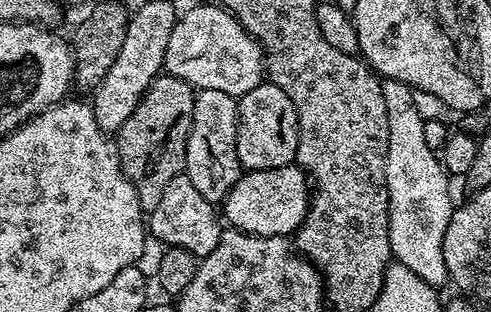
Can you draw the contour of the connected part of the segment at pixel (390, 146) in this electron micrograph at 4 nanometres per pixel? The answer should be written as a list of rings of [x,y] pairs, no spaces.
[[[395,99],[387,107],[387,159],[385,160],[385,186],[389,192],[389,252],[397,257],[402,266],[413,271],[413,276],[421,278],[426,285],[441,287],[449,281],[449,272],[443,257],[443,235],[447,235],[447,223],[455,208],[455,201],[449,198],[450,174],[442,158],[431,147],[427,147],[427,138],[423,135],[426,118],[421,117],[413,101],[400,105]]]

